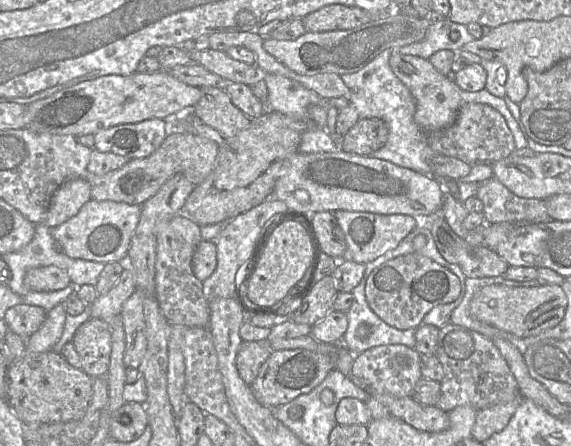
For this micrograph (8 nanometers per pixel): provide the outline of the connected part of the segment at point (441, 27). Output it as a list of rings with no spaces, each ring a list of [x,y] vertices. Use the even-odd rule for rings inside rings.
[[[445,18],[442,21],[430,24],[421,41],[392,49],[396,49],[398,53],[403,55],[413,55],[429,59],[440,50],[460,50],[466,43],[473,40],[474,38],[467,31],[466,25],[452,22]],[[452,31],[459,33],[459,38],[455,42],[450,40],[450,33]]]

